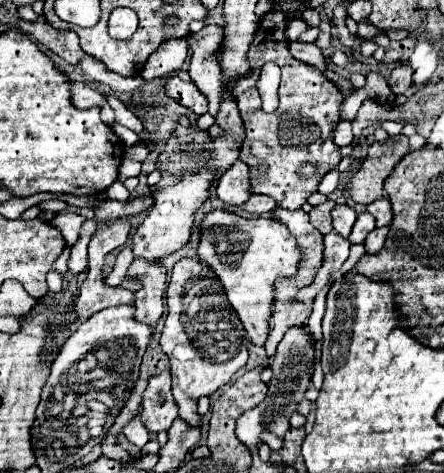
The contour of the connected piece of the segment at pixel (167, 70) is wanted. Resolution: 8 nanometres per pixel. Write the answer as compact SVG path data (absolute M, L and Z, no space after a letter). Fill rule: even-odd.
M169 39L165 41L145 63L141 77L145 81L163 79L171 73L177 73L187 59L187 39Z

